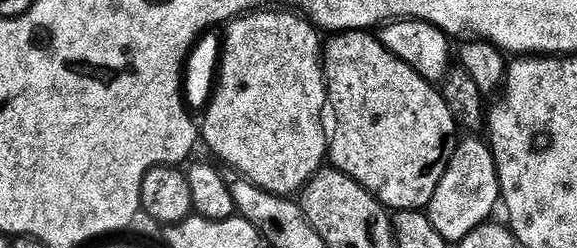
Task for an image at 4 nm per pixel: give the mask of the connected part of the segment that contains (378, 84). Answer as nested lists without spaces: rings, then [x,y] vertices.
[[[339,31],[334,34],[335,37],[330,42],[329,40],[325,45],[325,76],[327,78],[327,95],[330,101],[330,104],[333,106],[333,113],[335,109],[335,129],[333,125],[333,132],[329,137],[329,161],[334,168],[339,169],[342,173],[348,173],[351,178],[357,184],[364,185],[367,190],[369,190],[378,201],[383,202],[387,206],[388,210],[391,211],[402,211],[404,209],[417,209],[420,211],[426,210],[427,205],[433,199],[433,191],[437,191],[437,183],[441,183],[441,175],[445,175],[445,167],[449,167],[449,159],[453,155],[455,146],[457,144],[457,136],[455,137],[455,121],[457,122],[456,114],[452,113],[450,107],[447,105],[447,100],[444,99],[442,92],[432,82],[425,80],[422,75],[418,73],[413,67],[409,67],[409,63],[402,61],[397,55],[393,55],[388,49],[385,48],[379,42],[378,36],[372,35],[367,31]]]

